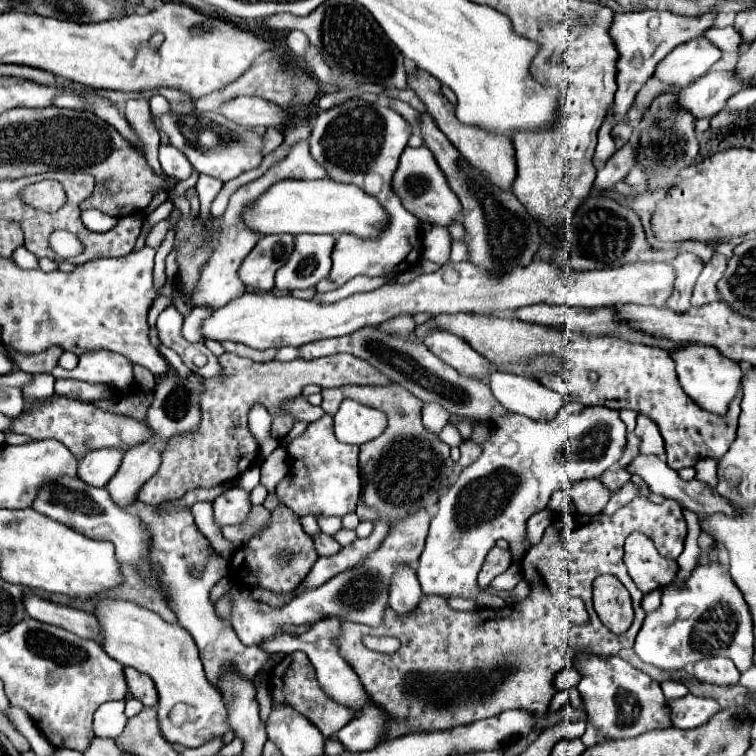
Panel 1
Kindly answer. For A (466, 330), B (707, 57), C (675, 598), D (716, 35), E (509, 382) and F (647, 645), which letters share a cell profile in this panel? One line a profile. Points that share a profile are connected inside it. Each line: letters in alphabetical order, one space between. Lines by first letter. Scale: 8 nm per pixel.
A
B
C F
D
E

